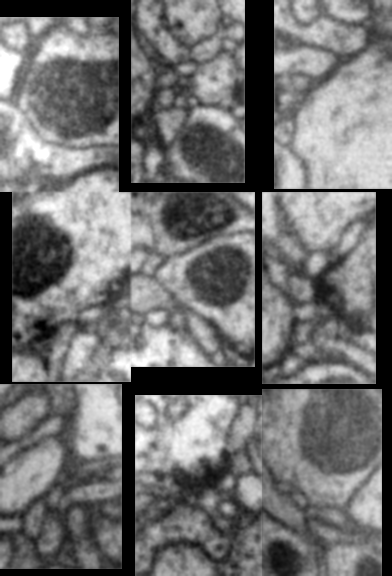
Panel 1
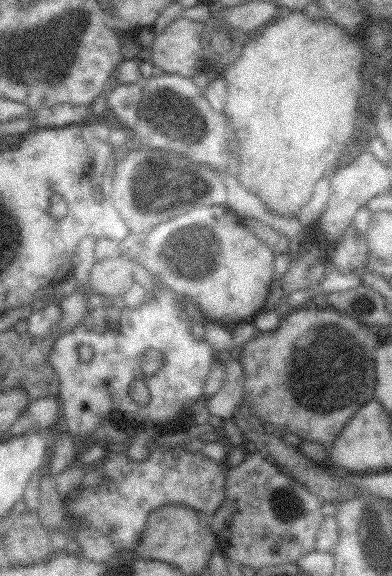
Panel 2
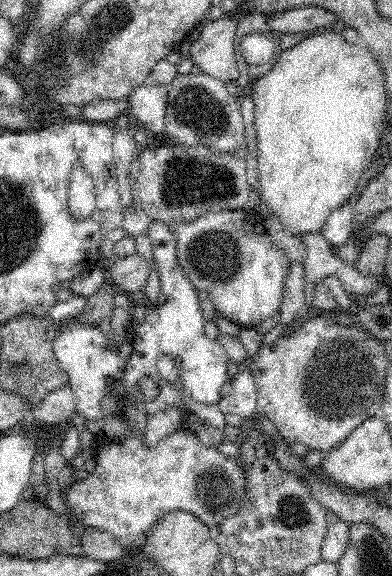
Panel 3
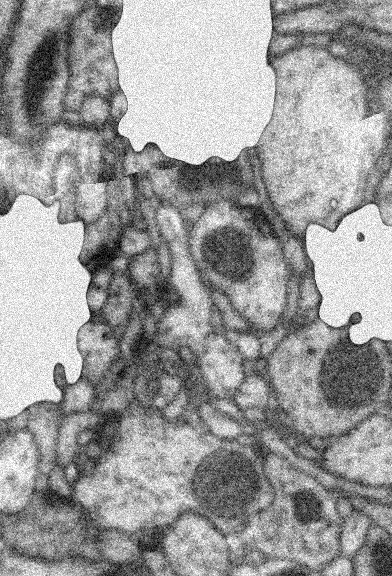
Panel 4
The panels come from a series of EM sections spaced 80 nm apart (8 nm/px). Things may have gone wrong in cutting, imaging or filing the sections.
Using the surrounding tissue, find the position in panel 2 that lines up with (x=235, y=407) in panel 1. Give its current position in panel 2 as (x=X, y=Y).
(x=205, y=356)

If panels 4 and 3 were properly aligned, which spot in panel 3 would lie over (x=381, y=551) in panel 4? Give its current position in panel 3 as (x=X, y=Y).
(x=370, y=555)

